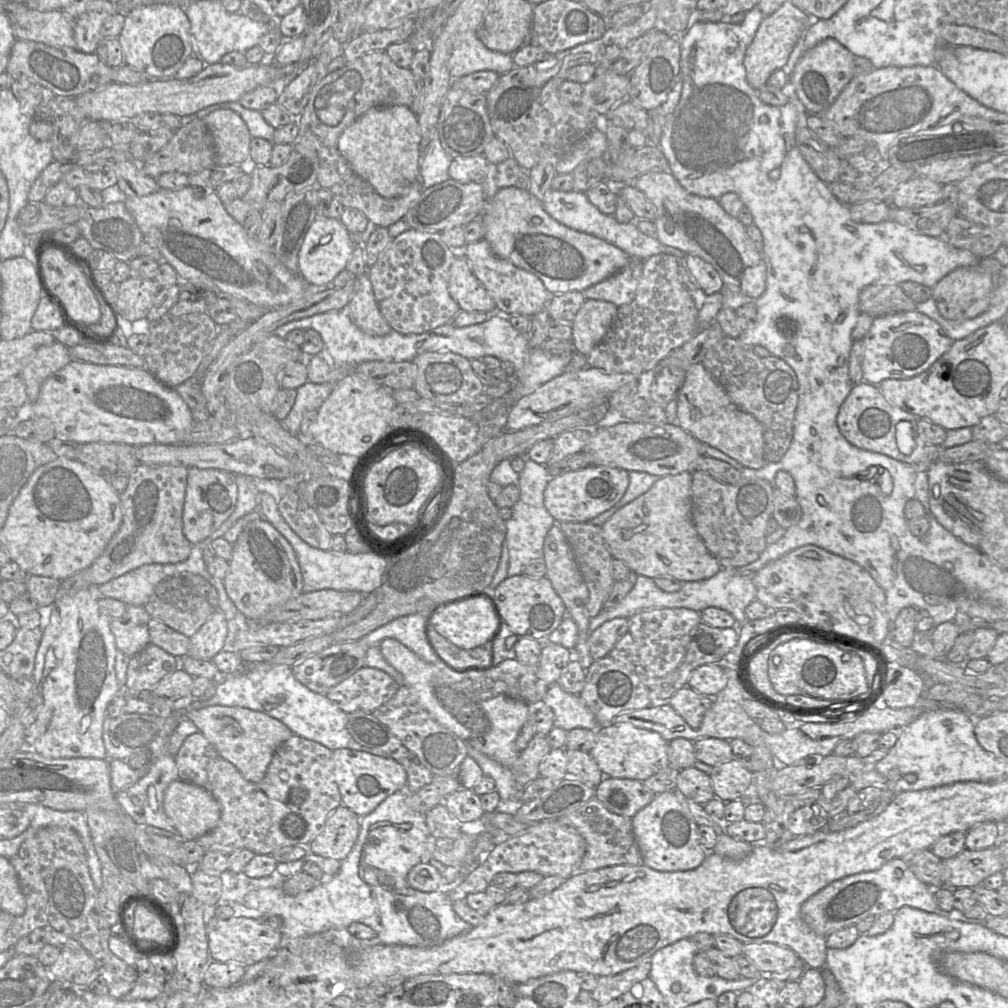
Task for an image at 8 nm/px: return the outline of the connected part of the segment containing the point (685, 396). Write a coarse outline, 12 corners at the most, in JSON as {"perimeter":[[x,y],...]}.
{"perimeter":[[701,363],[687,370],[676,423],[745,467],[767,464],[763,426]]}

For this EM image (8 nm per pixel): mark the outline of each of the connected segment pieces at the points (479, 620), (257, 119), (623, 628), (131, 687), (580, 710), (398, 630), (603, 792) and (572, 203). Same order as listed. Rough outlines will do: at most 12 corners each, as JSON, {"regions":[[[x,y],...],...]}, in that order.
{"regions":[[[486,598],[437,611],[430,621],[446,645],[484,645],[497,620]],[[239,102],[217,103],[180,116],[180,125],[211,112],[230,109],[239,114],[252,137],[273,142],[275,128],[260,111]],[[617,617],[590,632],[593,660],[609,654],[629,631],[629,618]],[[150,643],[131,656],[125,692],[137,696],[179,668]],[[558,684],[543,704],[554,727],[567,732],[600,727],[581,697]],[[425,613],[399,617],[363,636],[366,650],[393,638],[442,666],[423,634]],[[604,777],[595,796],[632,818],[656,795],[642,781]],[[549,189],[543,209],[557,222],[645,260],[685,252],[601,213],[585,192]]]}

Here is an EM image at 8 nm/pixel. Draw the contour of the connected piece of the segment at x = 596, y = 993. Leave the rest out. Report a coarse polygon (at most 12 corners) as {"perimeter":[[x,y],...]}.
{"perimeter":[[650,960],[621,973],[598,977],[591,995],[599,1005],[649,977]]}

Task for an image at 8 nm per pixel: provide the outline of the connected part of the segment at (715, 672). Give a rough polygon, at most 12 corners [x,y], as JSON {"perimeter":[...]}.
{"perimeter":[[723,666],[694,669],[687,686],[715,697],[727,685]]}

